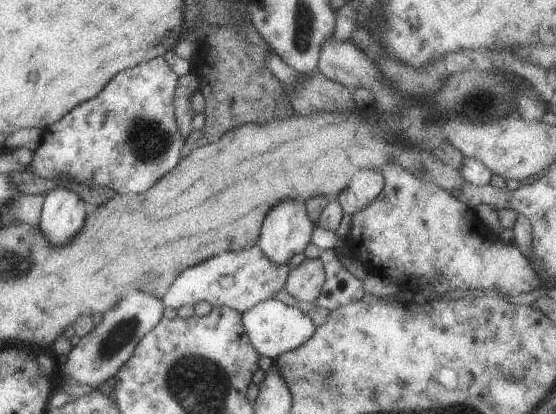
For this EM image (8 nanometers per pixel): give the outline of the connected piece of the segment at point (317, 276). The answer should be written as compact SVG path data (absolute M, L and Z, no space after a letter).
M304 258L297 267L289 269L285 278L286 291L304 307L312 305L318 297L325 273L322 262L318 258Z

